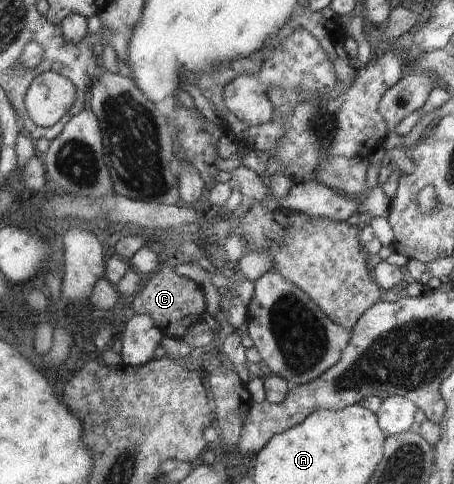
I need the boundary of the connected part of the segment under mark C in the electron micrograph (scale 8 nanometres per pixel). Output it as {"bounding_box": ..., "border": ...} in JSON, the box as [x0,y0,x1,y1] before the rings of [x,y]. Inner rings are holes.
{"bounding_box":[134,268,206,339],"border":[[[160,268],[144,280],[141,290],[134,296],[135,314],[148,314],[164,336],[182,339],[190,326],[200,323],[206,311],[206,297],[201,286],[195,281],[177,275],[173,268]]]}

